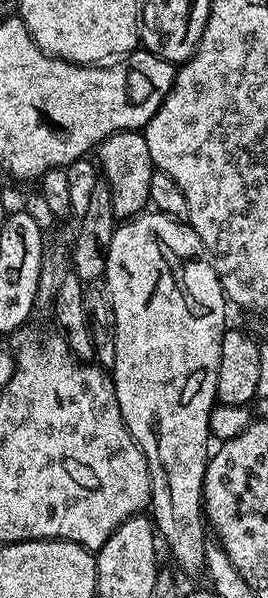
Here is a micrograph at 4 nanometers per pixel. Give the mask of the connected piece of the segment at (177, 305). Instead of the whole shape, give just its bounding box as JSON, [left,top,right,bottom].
[104,210,228,573]

